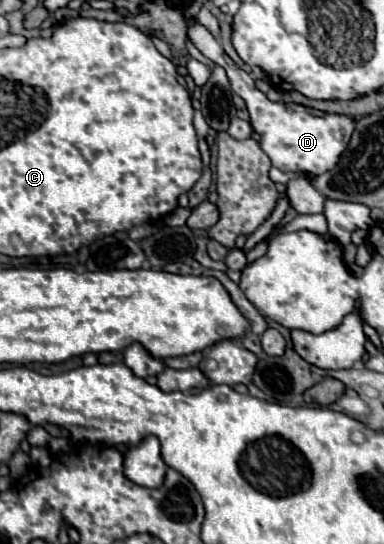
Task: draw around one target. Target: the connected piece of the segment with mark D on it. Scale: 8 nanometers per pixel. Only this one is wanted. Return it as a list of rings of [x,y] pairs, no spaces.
[[[183,17],[187,23],[187,35],[193,41],[193,45],[213,63],[221,65],[227,71],[227,77],[231,81],[233,91],[245,101],[251,125],[255,133],[261,137],[261,149],[269,155],[273,167],[289,173],[289,171],[303,171],[303,173],[315,173],[321,175],[329,171],[339,161],[341,151],[345,151],[345,143],[349,143],[349,135],[353,133],[353,119],[347,115],[325,115],[323,111],[309,109],[297,103],[273,103],[267,99],[265,93],[257,91],[253,79],[249,73],[245,73],[239,65],[233,63],[233,59],[223,51],[221,43],[209,33],[207,27],[203,27],[195,17]]]

